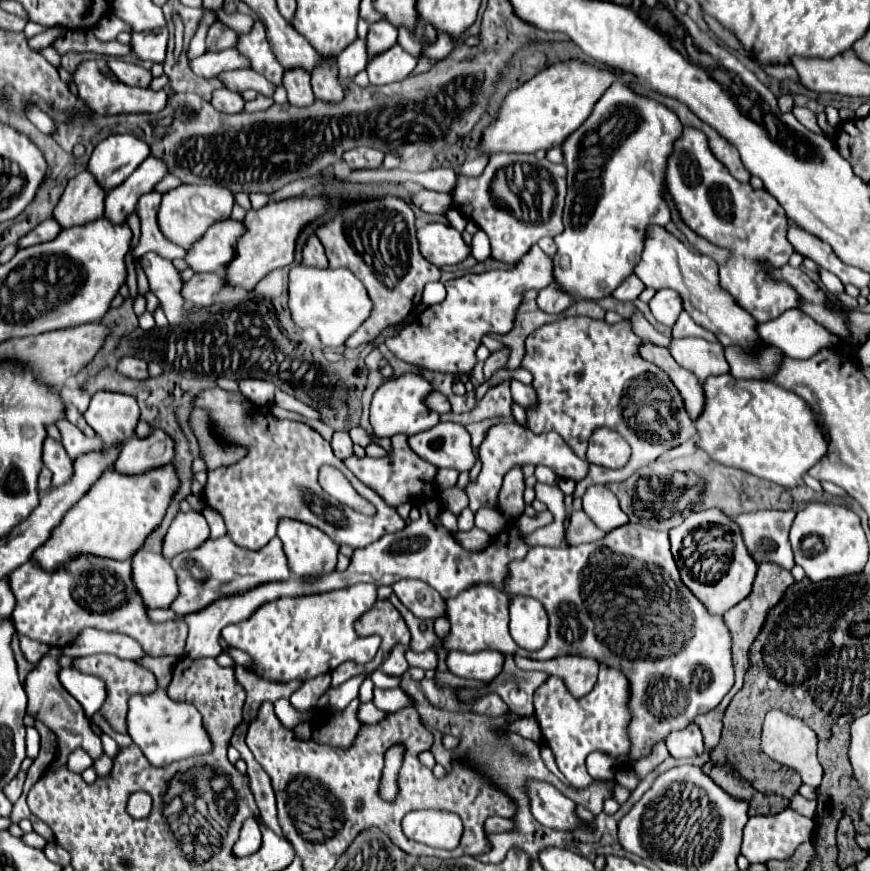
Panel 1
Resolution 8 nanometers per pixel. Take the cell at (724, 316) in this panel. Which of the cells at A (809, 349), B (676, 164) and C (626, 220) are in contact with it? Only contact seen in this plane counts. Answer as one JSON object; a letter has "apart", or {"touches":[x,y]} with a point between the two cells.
{"A":{"touches":[757,332]},"B":{"touches":[734,296]},"C":{"touches":[644,243]}}

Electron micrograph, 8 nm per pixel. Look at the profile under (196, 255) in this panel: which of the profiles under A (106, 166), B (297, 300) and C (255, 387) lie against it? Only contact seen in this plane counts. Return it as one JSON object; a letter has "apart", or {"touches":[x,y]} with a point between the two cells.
{"A":"apart","B":"apart","C":"apart"}

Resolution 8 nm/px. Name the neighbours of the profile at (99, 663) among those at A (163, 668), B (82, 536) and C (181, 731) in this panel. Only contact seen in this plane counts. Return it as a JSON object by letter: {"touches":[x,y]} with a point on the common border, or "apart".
{"A":{"touches":[149,670]},"B":"apart","C":{"touches":[127,703]}}

